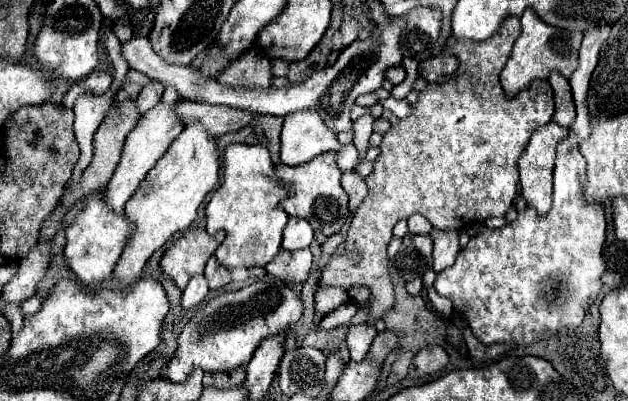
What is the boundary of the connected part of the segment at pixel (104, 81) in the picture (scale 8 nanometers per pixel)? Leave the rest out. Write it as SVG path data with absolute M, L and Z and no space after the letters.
M91 73L83 81L77 81L63 99L63 109L73 109L73 103L81 95L103 95L109 91L113 77L109 73Z

